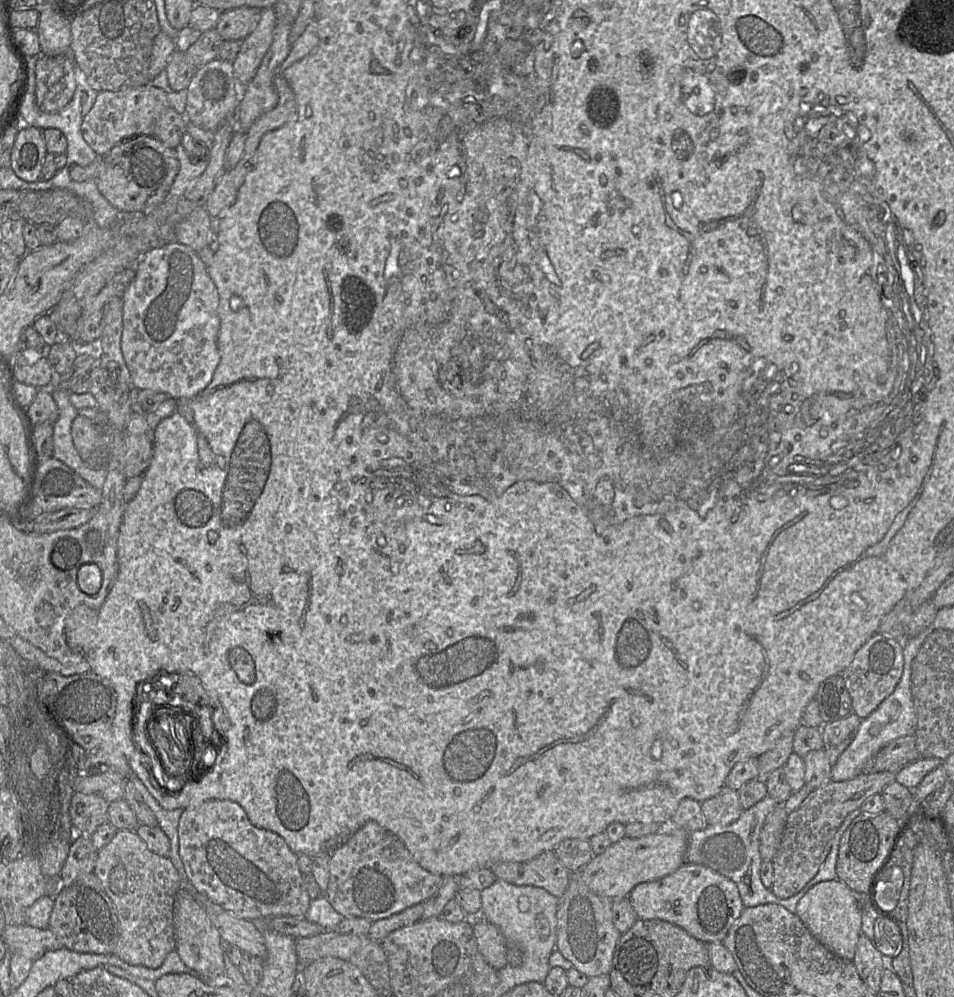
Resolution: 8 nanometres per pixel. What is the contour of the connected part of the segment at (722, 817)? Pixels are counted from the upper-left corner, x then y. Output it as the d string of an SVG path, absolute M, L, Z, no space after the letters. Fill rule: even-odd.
M725 785L717 795L700 804L707 826L731 824L739 818L743 810L738 792Z

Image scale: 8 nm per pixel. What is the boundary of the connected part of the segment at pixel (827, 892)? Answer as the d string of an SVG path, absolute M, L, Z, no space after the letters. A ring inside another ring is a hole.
M841 880L822 881L814 885L799 900L796 915L811 934L835 955L853 960L862 933L862 911L854 892Z

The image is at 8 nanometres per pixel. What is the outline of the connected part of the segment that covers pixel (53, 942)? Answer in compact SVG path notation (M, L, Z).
M5 925L2 939L10 954L23 955L33 962L46 952L63 947L49 928L39 929L29 925Z

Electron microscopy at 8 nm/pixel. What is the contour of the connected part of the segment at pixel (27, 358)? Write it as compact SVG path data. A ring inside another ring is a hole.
M19 351L13 357L17 380L36 388L48 387L52 379L53 367L46 352Z

